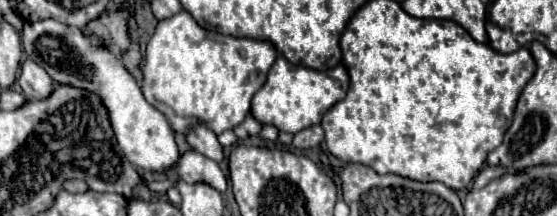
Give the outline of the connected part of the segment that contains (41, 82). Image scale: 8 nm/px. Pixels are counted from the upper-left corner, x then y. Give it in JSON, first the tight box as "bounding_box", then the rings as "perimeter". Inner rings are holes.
{"bounding_box":[18,59,54,99],"perimeter":[[[26,59],[22,63],[22,73],[18,77],[18,83],[28,99],[48,97],[52,91],[52,85],[54,85],[50,75],[32,59]]]}

